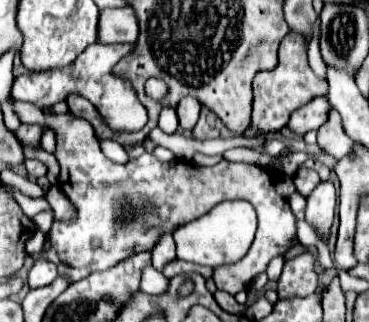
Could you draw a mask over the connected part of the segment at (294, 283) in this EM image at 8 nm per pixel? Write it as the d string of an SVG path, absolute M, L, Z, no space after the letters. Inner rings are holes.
M302 253L286 261L284 271L278 279L278 297L290 297L290 293L300 293L306 287L314 287L314 255Z

